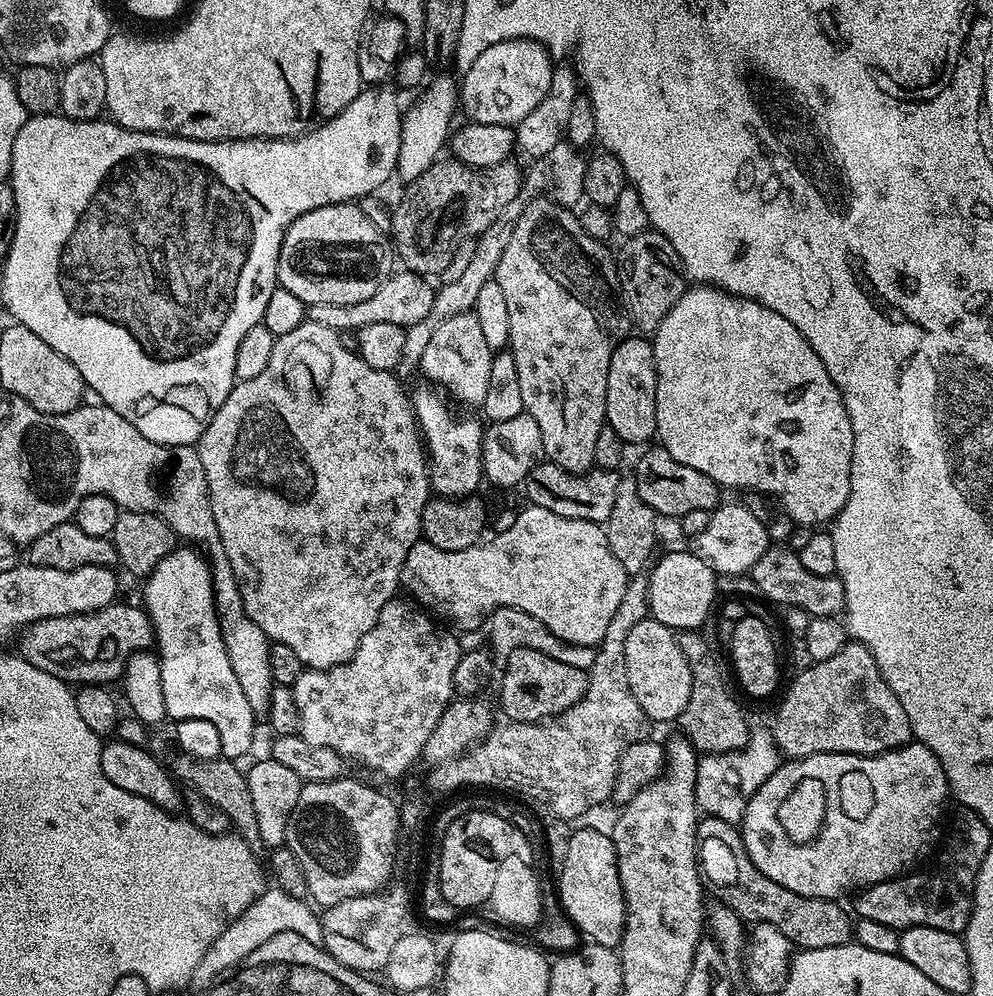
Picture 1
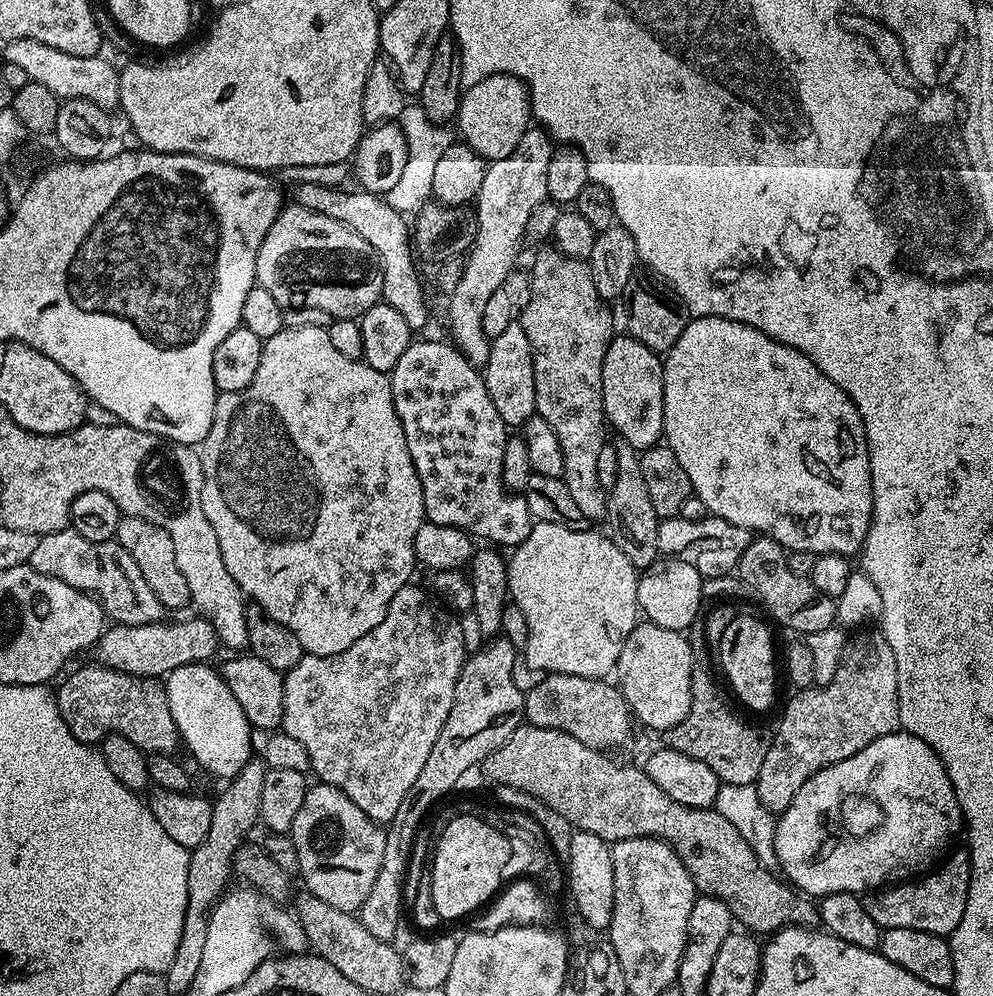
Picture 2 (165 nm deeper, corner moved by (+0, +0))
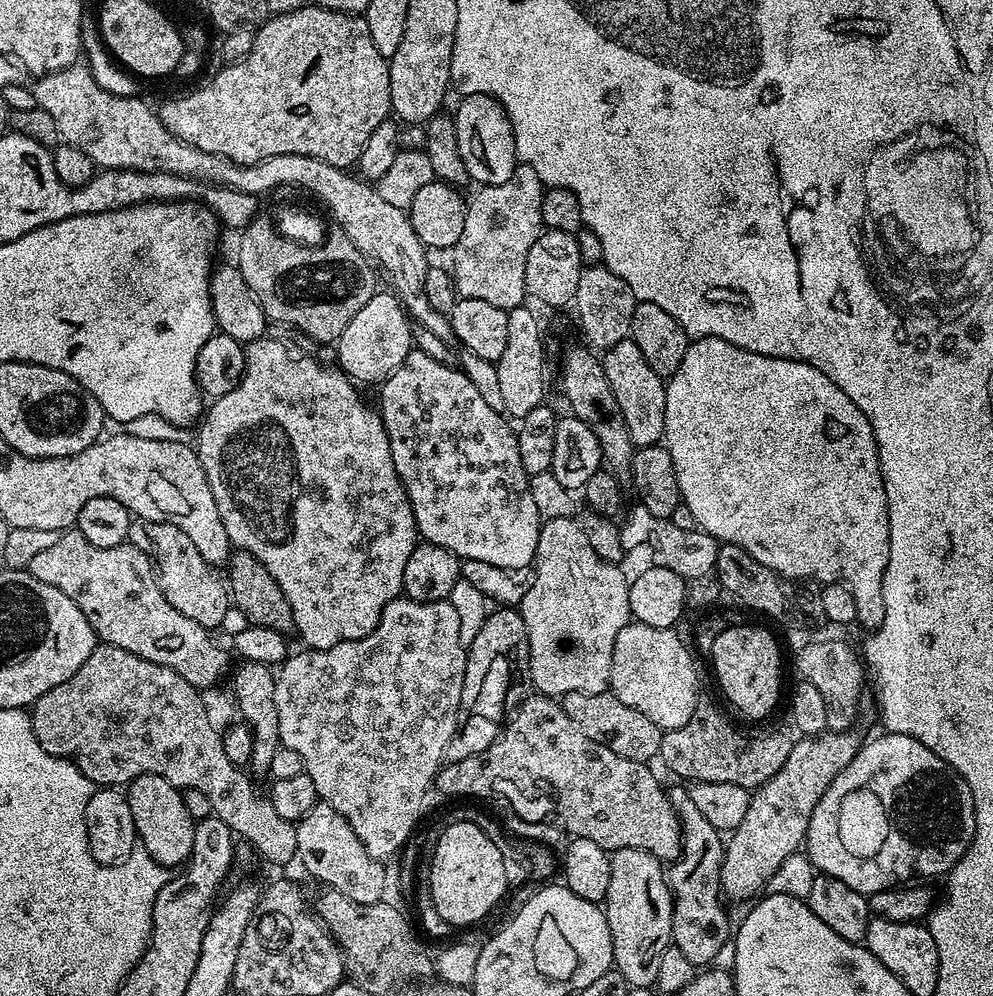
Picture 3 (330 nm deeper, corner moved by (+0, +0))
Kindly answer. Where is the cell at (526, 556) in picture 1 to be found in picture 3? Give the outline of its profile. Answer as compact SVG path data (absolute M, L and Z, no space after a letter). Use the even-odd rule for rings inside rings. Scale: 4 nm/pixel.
M571 516L541 523L534 567L534 584L518 607L520 618L526 622L530 646L528 675L531 687L549 698L562 698L575 692L598 694L609 691L614 638L618 638L618 630L622 630L622 626L630 623L632 614L628 593L630 580L624 577L625 569L620 564L598 558L590 542L586 542L581 521Z

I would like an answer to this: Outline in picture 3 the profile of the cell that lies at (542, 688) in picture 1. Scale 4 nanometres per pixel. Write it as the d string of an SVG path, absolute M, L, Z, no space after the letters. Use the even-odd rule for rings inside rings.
M611 691L598 694L566 694L562 697L562 707L566 718L570 718L577 730L586 734L586 738L614 750L614 754L622 754L622 758L630 758L639 764L651 761L651 756L652 759L659 757L662 729L650 722L646 714L638 714L630 710L630 706L618 702L618 698L612 695Z

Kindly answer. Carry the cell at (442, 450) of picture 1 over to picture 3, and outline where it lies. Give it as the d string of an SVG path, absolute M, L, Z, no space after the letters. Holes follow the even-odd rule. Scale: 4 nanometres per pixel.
M419 350L411 351L405 361L390 374L384 383L379 385L378 391L380 391L378 411L386 426L386 434L390 442L390 454L394 454L394 470L398 470L398 478L404 481L404 489L412 507L419 539L450 550L455 556L460 557L461 561L474 559L475 561L490 562L493 566L502 567L526 567L531 565L536 558L542 521L538 514L538 506L534 506L534 498L530 495L528 480L524 478L519 480L516 476L504 476L507 472L517 472L518 474L524 472L522 458L518 458L518 442L513 425L508 425L507 422L509 423L509 421L505 419L502 413L494 410L484 401L482 394L478 394L478 389L474 387L474 382L470 382L470 378L466 378L466 374L459 367L442 366L442 362L434 362L434 358L422 354Z

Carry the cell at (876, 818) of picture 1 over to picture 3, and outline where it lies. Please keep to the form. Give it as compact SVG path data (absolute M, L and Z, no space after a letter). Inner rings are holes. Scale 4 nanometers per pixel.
M888 732L883 735L877 740L870 741L869 744L867 741L850 762L850 766L846 766L846 770L842 770L842 774L838 774L838 778L834 778L834 782L830 782L826 794L822 794L822 798L818 798L818 806L814 806L814 814L810 814L808 836L803 842L806 855L817 873L838 878L842 882L846 882L846 886L850 886L850 890L858 890L865 894L904 886L917 878L924 878L920 876L941 875L940 877L943 877L951 872L952 867L960 861L962 854L970 846L972 835L976 829L974 798L970 794L970 786L966 781L957 772L953 772L946 762L942 762L942 758L938 758L938 754L934 754L926 746L922 746L922 742L897 732Z

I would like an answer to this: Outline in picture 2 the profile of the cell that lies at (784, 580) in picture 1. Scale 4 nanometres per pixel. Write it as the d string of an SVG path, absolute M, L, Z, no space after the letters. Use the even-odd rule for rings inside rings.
M757 535L750 542L750 546L746 546L746 550L742 554L738 565L738 575L742 582L750 588L753 597L755 597L756 600L760 599L761 606L764 607L782 627L793 628L796 634L807 634L814 630L826 630L827 628L833 627L838 620L837 601L831 596L822 594L822 590L818 590L818 586L814 586L807 575L799 576L799 574L788 565L788 559L790 559L789 553L779 542L770 539L769 536Z

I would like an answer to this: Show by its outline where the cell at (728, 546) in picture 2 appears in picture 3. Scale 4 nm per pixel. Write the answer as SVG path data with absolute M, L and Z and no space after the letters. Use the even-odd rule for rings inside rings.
M636 506L619 525L622 550L626 553L626 564L629 569L665 568L674 570L674 574L692 581L709 575L716 567L720 544L709 532L682 530L674 522L654 518L650 510ZM629 564L629 565L628 565Z

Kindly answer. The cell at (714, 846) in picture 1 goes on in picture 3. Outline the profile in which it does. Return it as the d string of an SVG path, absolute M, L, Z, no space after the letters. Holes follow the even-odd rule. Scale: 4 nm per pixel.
M543 694L529 695L527 699L515 709L511 719L503 725L498 739L490 746L486 746L486 750L482 750L478 754L474 754L474 756L476 760L462 758L461 760L464 761L464 764L460 763L460 768L453 768L450 762L444 764L448 770L448 772L445 772L442 768L440 769L440 771L444 773L444 780L434 781L434 784L444 784L444 790L440 793L441 797L452 798L453 796L459 796L459 798L466 798L469 792L480 792L476 800L484 802L488 800L484 792L488 792L491 797L506 798L507 801L510 802L510 806L512 806L517 814L526 822L553 824L560 828L561 833L567 834L567 832L572 832L568 834L571 834L573 837L581 836L582 838L590 838L590 842L602 846L609 854L622 850L623 848L641 848L649 852L650 855L658 857L661 862L671 862L677 860L680 856L680 846L684 842L684 833L682 831L680 818L677 816L676 811L672 809L669 793L666 791L666 788L664 792L663 786L660 785L659 778L648 769L649 765L647 763L639 764L630 758L622 758L622 754L614 754L614 750L610 750L606 746L602 746L598 742L586 738L586 734L582 734L572 725L570 718L566 718L563 707L561 707L555 699Z

